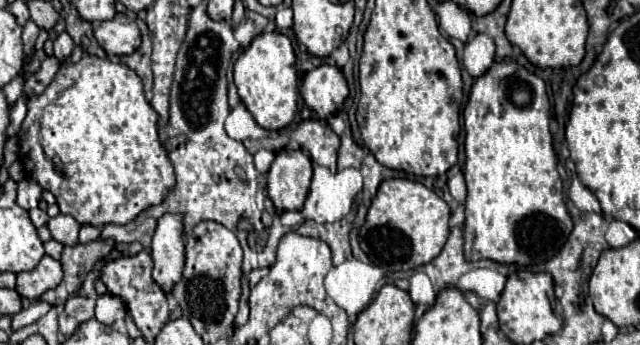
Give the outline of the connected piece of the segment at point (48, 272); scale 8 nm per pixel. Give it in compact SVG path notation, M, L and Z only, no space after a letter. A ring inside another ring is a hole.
M44 255L42 261L34 267L34 271L16 275L16 291L20 297L34 301L48 289L54 289L62 281L60 261Z

